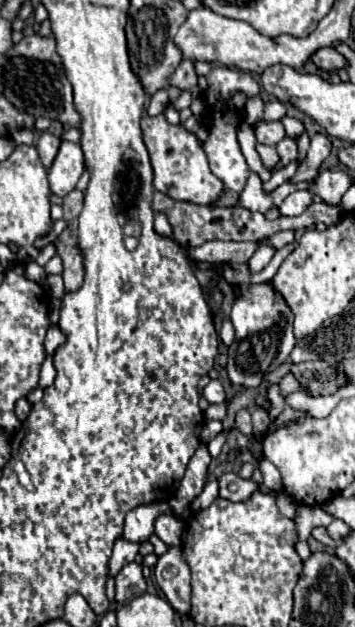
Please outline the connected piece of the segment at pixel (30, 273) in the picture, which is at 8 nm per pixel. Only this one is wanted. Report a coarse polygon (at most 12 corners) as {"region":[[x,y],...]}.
{"region":[[33,260],[25,263],[25,276],[40,283],[45,278],[43,267]]}

